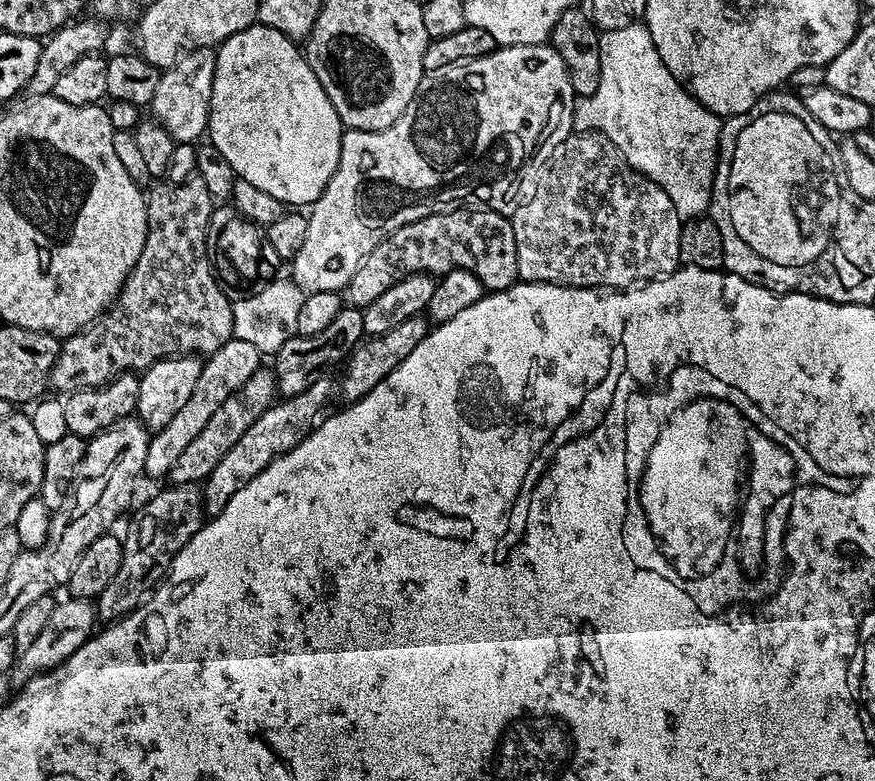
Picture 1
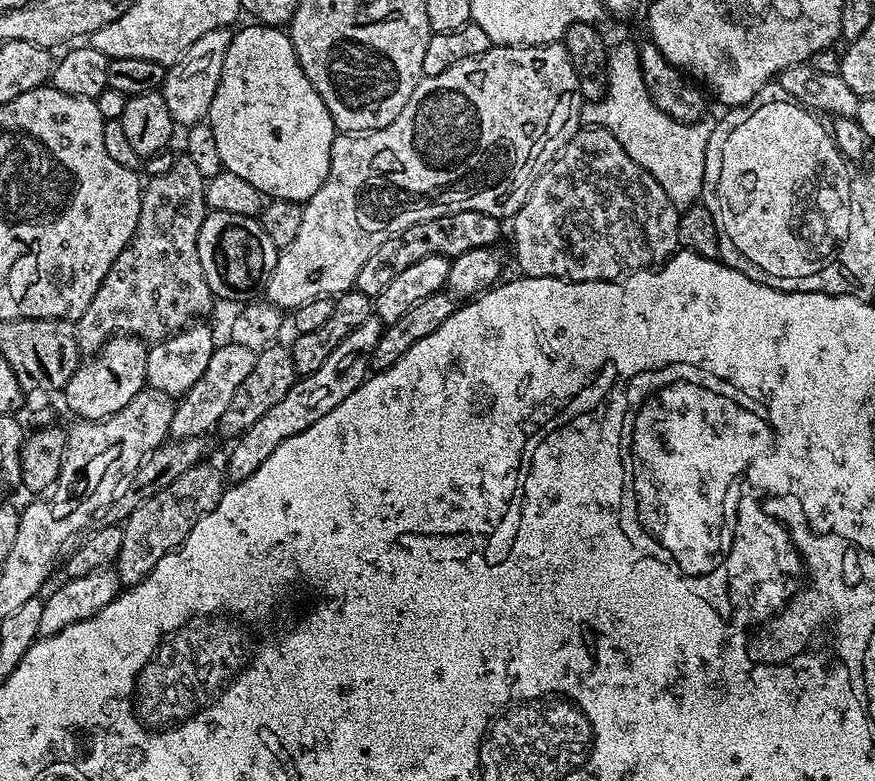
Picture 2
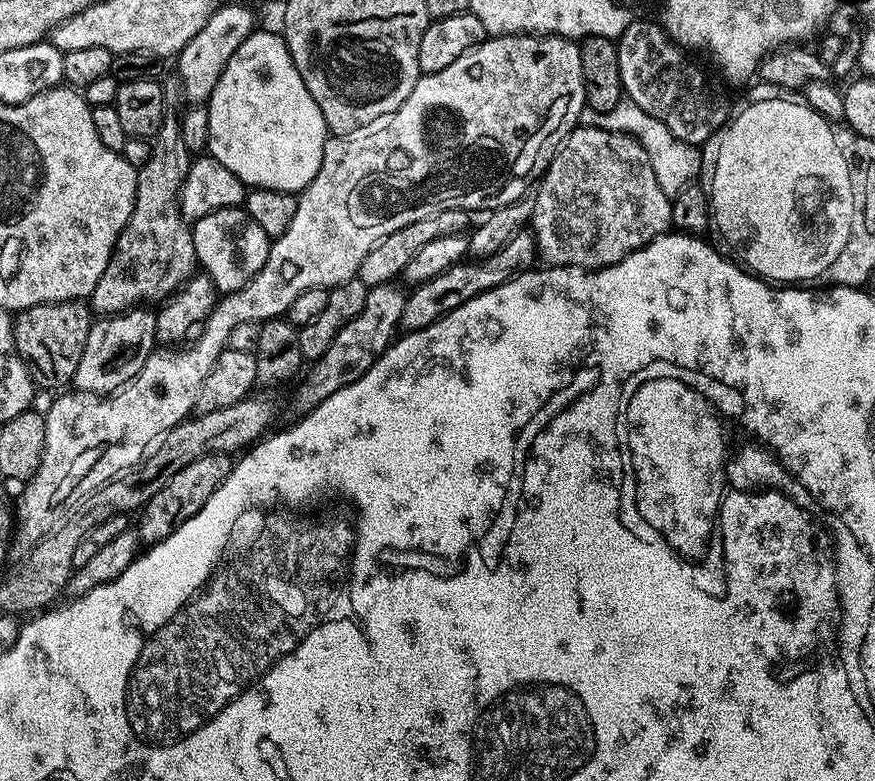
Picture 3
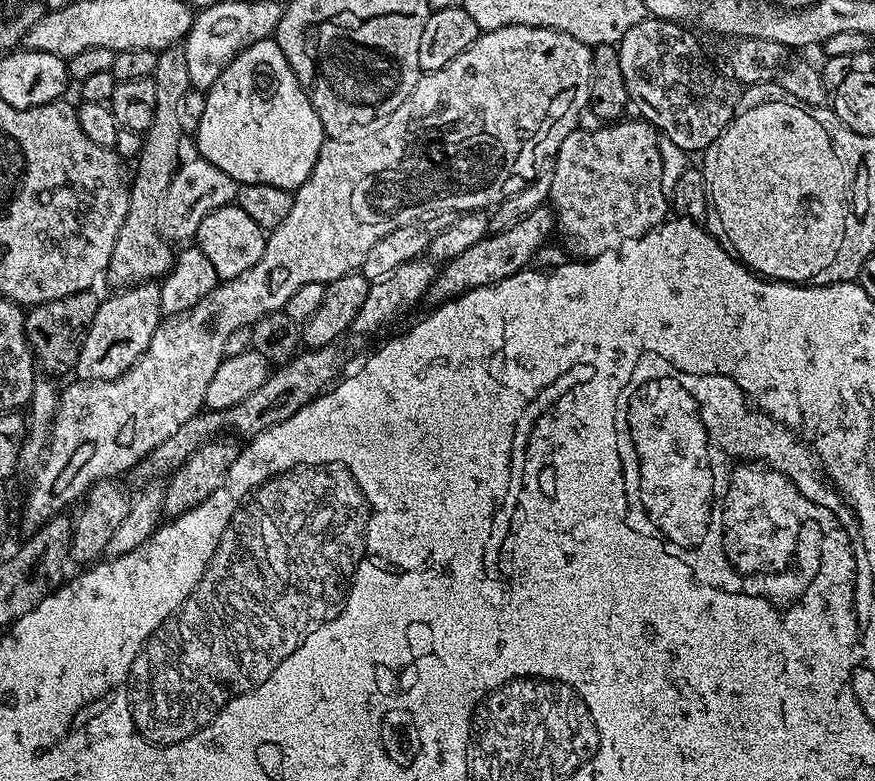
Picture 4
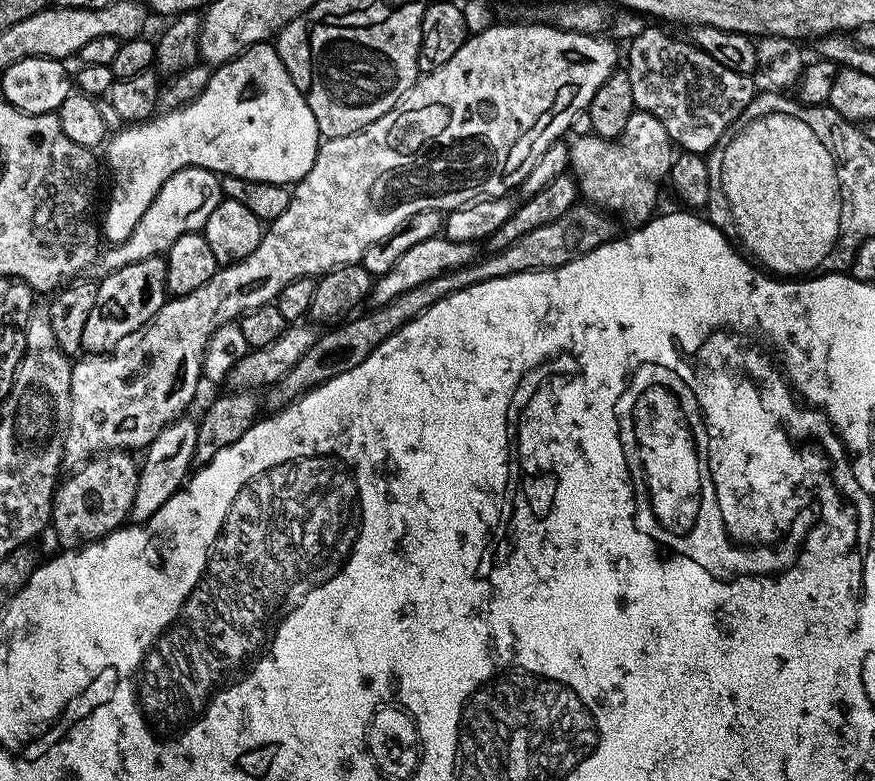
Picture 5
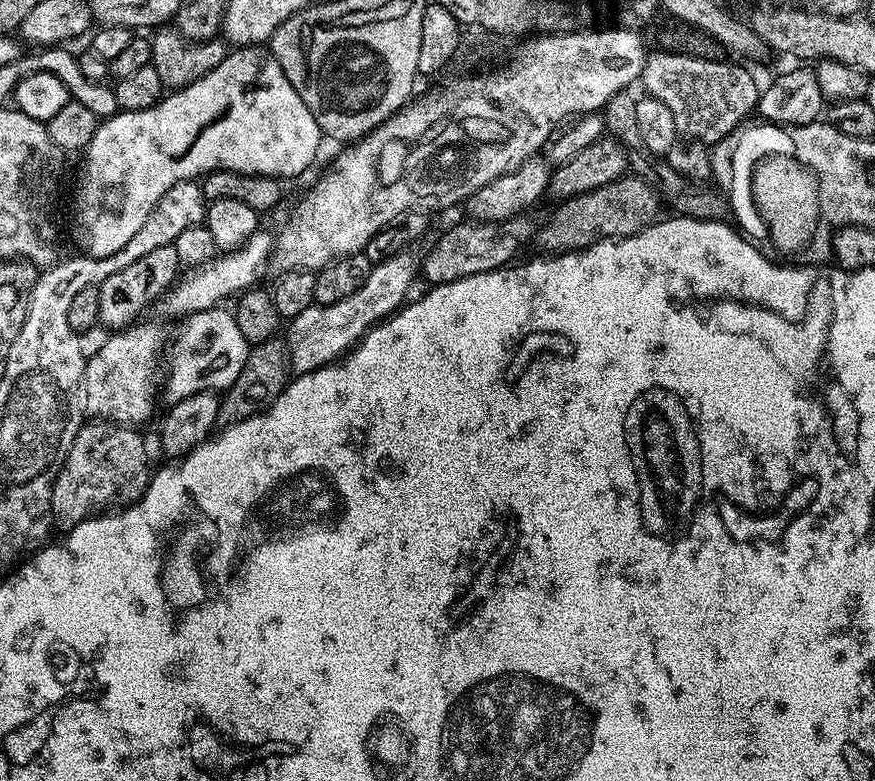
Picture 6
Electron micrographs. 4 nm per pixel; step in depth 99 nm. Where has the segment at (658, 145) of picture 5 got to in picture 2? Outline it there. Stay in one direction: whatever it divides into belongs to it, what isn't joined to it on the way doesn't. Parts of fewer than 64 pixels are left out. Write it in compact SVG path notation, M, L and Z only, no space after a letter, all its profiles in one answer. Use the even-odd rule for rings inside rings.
M581 127L560 155L534 182L526 202L511 217L516 264L526 276L553 276L559 280L619 280L629 272L659 266L677 251L680 212L666 198L666 190L605 128Z

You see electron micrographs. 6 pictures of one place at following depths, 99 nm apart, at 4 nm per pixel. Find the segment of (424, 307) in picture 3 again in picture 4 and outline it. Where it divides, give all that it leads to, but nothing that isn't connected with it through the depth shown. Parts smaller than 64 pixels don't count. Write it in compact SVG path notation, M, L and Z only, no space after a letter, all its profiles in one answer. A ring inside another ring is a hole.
M541 206L530 210L530 214L526 214L526 218L518 218L518 222L514 226L510 226L501 232L492 232L484 236L482 242L474 242L474 246L470 246L470 250L462 250L462 254L458 254L452 260L447 261L437 271L434 282L428 287L426 293L426 300L429 300L429 305L445 304L447 300L454 300L463 292L469 292L475 288L485 288L487 284L497 284L514 274L525 271L531 265L528 263L535 258L536 251L543 246L544 239L550 234L553 235L555 224L556 213L552 211L551 207Z

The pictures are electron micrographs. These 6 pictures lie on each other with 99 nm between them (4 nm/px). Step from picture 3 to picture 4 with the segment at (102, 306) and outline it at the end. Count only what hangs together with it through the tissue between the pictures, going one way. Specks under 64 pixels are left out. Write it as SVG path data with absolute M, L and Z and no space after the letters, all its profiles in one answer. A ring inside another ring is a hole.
M183 47L164 48L156 57L158 66L154 66L151 75L156 103L154 122L150 122L148 131L143 133L140 155L134 164L136 177L131 177L128 190L128 213L118 230L114 254L110 254L110 262L106 269L106 280L116 284L112 286L131 286L159 281L171 270L174 259L173 245L165 239L158 227L158 209L166 186L170 186L176 169L182 163L180 139L185 139L186 133L178 122L178 102L182 94L186 94L192 88L192 83Z

